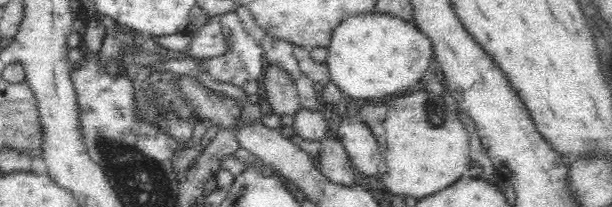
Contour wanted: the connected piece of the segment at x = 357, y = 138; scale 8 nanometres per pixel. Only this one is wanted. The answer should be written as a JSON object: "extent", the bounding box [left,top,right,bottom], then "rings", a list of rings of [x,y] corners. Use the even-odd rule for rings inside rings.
{"extent":[338,117,381,176],"rings":[[[355,117],[339,120],[338,133],[342,138],[351,166],[367,176],[376,176],[381,153],[371,129]]]}

